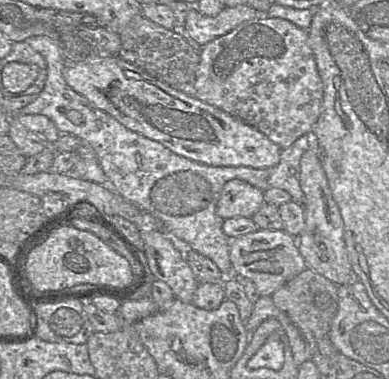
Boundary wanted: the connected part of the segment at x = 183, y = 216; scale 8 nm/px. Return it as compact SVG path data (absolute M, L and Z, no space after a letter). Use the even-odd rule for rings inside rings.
M37 35L29 37L24 41L45 58L48 74L43 91L36 100L23 107L20 110L20 114L44 115L54 122L61 133L74 134L89 142L96 151L99 164L108 178L109 187L129 202L149 213L168 232L169 236L174 236L178 240L179 245L186 245L190 249L211 259L225 275L226 279L235 279L229 259L230 240L232 239L223 232L222 224L224 220L217 215L216 207L222 188L227 181L240 179L263 192L270 188L280 188L291 196L291 200L303 206L304 194L300 186L300 160L303 153L308 149L308 145L310 145L311 134L304 134L290 146L281 149L280 160L273 167L255 169L246 166L210 166L198 163L174 153L158 141L129 130L113 116L99 109L86 97L72 89L64 77L67 60L59 46L51 38L45 35ZM61 108L78 110L84 117L84 123L75 125L61 112Z

